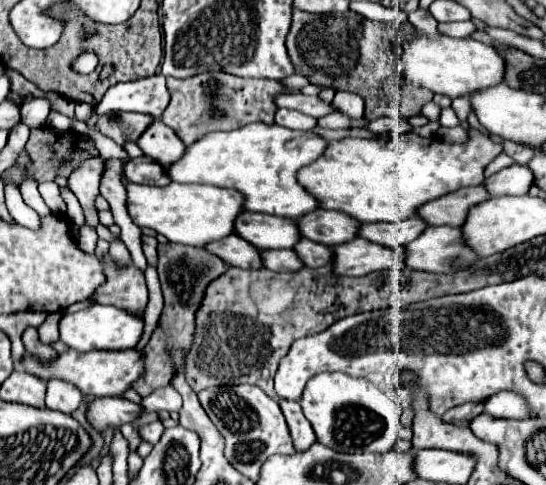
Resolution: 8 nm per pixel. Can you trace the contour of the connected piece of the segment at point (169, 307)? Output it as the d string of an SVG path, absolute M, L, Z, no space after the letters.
M172 242L158 244L158 276L160 276L160 286L164 294L164 310L162 310L160 326L154 330L150 342L142 350L146 352L146 376L142 376L142 380L132 384L132 390L136 390L142 398L152 394L156 388L170 384L172 364L168 360L166 348L178 346L182 352L188 350L194 334L194 312L200 306L204 288L208 286L208 282L212 282L226 270L228 270L228 264L224 264L218 256L206 252L204 248L172 244Z

